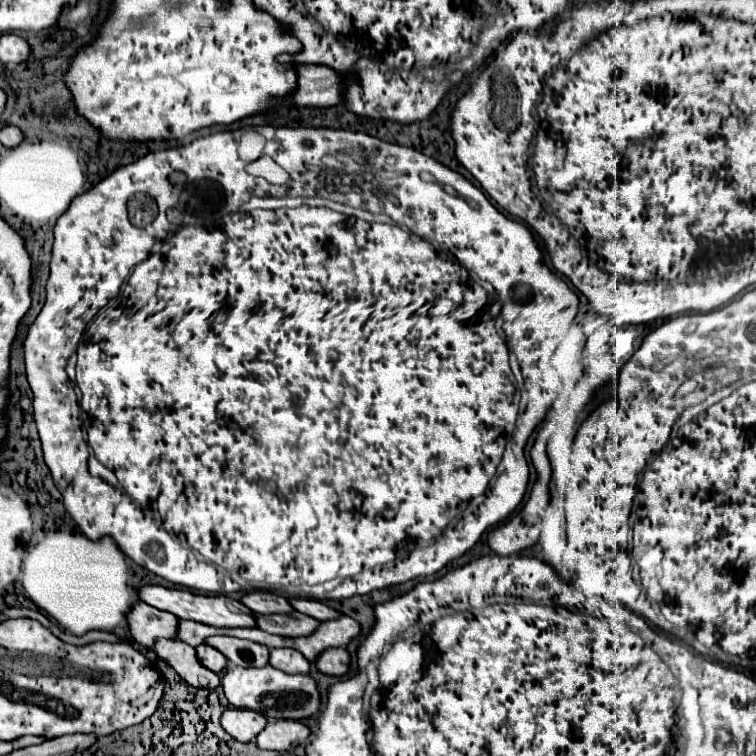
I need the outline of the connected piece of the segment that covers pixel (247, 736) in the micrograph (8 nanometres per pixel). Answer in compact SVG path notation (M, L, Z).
M230 708L220 716L220 724L238 742L250 742L266 726L266 718L256 710Z

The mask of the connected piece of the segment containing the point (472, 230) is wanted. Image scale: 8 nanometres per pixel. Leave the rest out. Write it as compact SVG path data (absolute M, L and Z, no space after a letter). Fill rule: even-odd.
M258 126L258 127L248 127L248 128L243 128L243 129L239 129L239 130L236 130L236 131L234 131L234 132L216 132L216 134L210 134L210 136L206 136L206 138L198 138L198 140L194 140L194 142L192 142L192 144L188 144L188 146L180 146L180 148L170 148L170 150L160 150L160 152L150 152L150 154L146 154L146 156L142 156L142 158L140 158L140 160L136 160L136 162L132 162L132 164L128 164L128 166L122 166L122 168L118 168L118 170L116 170L116 172L112 172L112 174L110 174L110 176L108 176L108 178L104 178L104 180L102 180L102 182L100 182L100 184L98 184L98 186L94 186L94 188L92 188L92 190L88 190L88 192L84 192L84 194L80 194L80 196L76 196L76 198L74 198L74 200L72 200L72 204L70 204L70 208L68 208L68 210L66 210L66 212L64 212L64 214L62 214L62 216L60 216L60 218L58 218L58 222L56 222L56 228L54 228L54 248L52 248L52 256L51 256L51 261L50 261L50 275L49 275L49 278L48 278L48 281L47 281L47 284L46 284L46 301L45 301L45 304L44 304L44 308L42 308L42 312L40 312L40 314L38 314L38 318L36 318L36 322L34 322L34 324L32 324L32 326L30 326L30 330L28 330L28 336L26 336L26 340L24 340L24 356L26 356L26 378L28 378L28 384L30 384L30 388L32 388L32 394L34 394L34 422L36 422L36 426L38 426L38 436L40 436L40 442L42 442L42 452L44 452L44 462L46 462L46 466L48 466L48 468L50 468L50 474L52 474L52 478L54 478L54 484L56 484L56 488L58 488L58 490L60 490L60 494L62 494L62 498L64 498L64 508L66 508L66 512L68 512L68 514L70 514L70 516L72 516L72 518L74 518L74 522L76 522L76 524L78 524L78 528L80 528L80 530L82 530L82 532L84 532L84 534L86 534L86 536L88 536L88 538L90 538L90 540L100 540L100 538L104 538L104 536L110 536L110 538L112 538L112 540L114 540L114 542L116 542L116 546L120 546L120 550L122 550L122 552L124 552L124 554L126 554L126 556L128 556L128 558L130 558L130 560L134 560L134 562L136 562L136 564L138 564L138 566L146 566L146 568L148 568L148 570L150 570L150 572L154 572L154 574L158 574L158 576L162 576L162 578L164 578L164 580L168 580L168 582L172 582L172 584L180 584L180 586L184 586L184 588L190 588L190 590L198 590L198 592L208 592L208 594L230 594L230 592L237 592L237 591L247 591L247 590L250 590L250 589L251 589L251 590L258 590L258 591L264 591L264 590L266 590L266 591L271 591L271 592L277 592L277 593L281 593L281 592L282 592L282 593L284 593L284 594L286 594L286 596L288 596L288 597L289 597L289 598L309 598L309 599L315 599L315 600L326 600L326 598L327 598L327 599L328 599L328 600L340 600L340 599L345 599L345 598L350 598L350 596L356 596L356 594L368 594L368 592L372 592L372 590L382 590L382 588L386 588L386 586L392 586L392 584L400 584L400 582L406 582L406 580L414 580L414 578L420 578L420 576L430 576L430 574L434 574L434 572L438 572L438 570L442 570L442 568L444 568L444 566L446 566L446 564L448 564L448 562L452 562L452 560L456 560L456 558L460 558L460 556L462 556L462 554L464 554L464 552L466 552L466 550L468 550L468 548L472 548L472 546L474 546L474 544L476 544L476 542L478 542L478 538L480 538L480 536L482 536L482 532L484 532L484 530L486 530L486 528L490 528L490 527L492 527L492 526L493 526L493 525L496 525L496 524L497 524L497 523L499 523L499 522L500 522L500 520L504 520L504 518L508 518L508 516L510 516L510 514L512 514L512 512L514 512L514 508L516 508L516 506L518 506L518 504L520 504L520 502L522 502L522 498L524 498L524 492L526 492L526 484L528 484L528 481L529 481L529 467L528 467L528 463L527 463L527 461L526 461L526 458L525 458L525 455L524 455L524 446L526 446L526 440L528 440L528 437L529 437L529 436L530 436L530 435L531 435L531 434L532 434L532 430L534 430L534 428L536 428L536 426L538 426L538 424L540 424L540 422L542 422L542 420L544 420L544 416L546 416L546 412L548 412L548 410L550 410L550 406L552 406L552 402L554 402L554 400L556 400L556 396L558 396L558 394L560 394L560 392L558 392L558 386L556 386L556 382L554 382L554 380L556 380L556 378L554 378L554 376L556 376L556 372L554 372L554 368L552 368L552 364L550 364L550 358L552 358L552 354L554 354L554 350L556 350L556 346L558 346L558 344L560 344L560 342L562 342L562 338L564 338L564 336L566 336L566 332L568 332L568 326L570 326L570 324L572 324L572 320L574 320L574 316L576 316L576 312L578 312L578 296L576 296L576 294L574 294L574 290L570 290L570 288L568 288L568 284L566 284L566 282L564 282L564 280L560 280L560 278L556 278L556 276L554 276L554 274L552 274L552 272L550 272L550 270L548 270L548 268L546 268L546 264L544 264L544 254L542 254L542 250L540 250L540 246L538 246L538 244L536 244L536 240L534 240L534 238L532 238L532 234L530 234L530 232L528 232L528 228L526 228L526 226L524 226L524 224L520 224L520 222L518 222L518 220L512 220L512 218L508 218L508 216L506 216L506 214L504 214L504 212L500 212L500 210L498 210L498 208L496 208L496 206L492 206L492 202L490 202L490 200L488 200L488 198L486 198L486 194L484 194L484 192L482 192L482 190L480 190L480 188L476 188L476 186L474 186L474 184L472 184L472 182L468 182L468 180L466 180L466 178L464 178L464 176L460 176L460 174L458 174L458 172L452 172L452 170L450 170L450 168L446 168L446 166L442 166L442 164L440 164L440 162L436 162L436 160L434 160L434 158L428 158L428 156L424 156L424 154L420 154L420 152L416 152L416 150L414 150L414 148L404 148L404 146L398 146L398 144L388 144L388 142L382 142L382 140L378 140L378 138L372 138L372 136L364 136L364 134L360 134L360 132L346 132L346 130L328 130L328 128L318 128L318 130L314 130L314 128L274 128L274 126ZM248 130L256 130L256 132L260 132L260 134L264 134L264 148L262 148L262 154L260 154L260 156L258 156L258 158L259 158L259 157L261 157L261 156L263 156L263 155L268 155L268 156L270 156L270 158L272 158L272 159L273 159L273 160L274 160L274 161L275 161L275 162L276 162L276 163L277 163L277 164L278 164L278 165L280 165L280 166L281 166L281 167L283 167L283 168L284 168L284 169L285 169L285 170L286 170L286 171L287 171L287 172L288 172L288 173L289 173L289 174L290 174L290 184L288 184L288 186L292 186L292 188L298 188L298 187L306 187L306 186L307 186L307 185L309 185L309 186L310 186L310 187L316 187L316 188L317 188L317 189L318 189L318 188L323 188L323 185L324 185L324 184L318 184L318 183L319 183L319 181L318 181L318 179L317 179L317 178L318 178L318 176L319 176L319 174L320 174L320 173L321 173L321 171L322 171L322 162L320 162L320 154L332 154L332 156L335 156L335 157L336 157L336 160L338 160L338 159L339 159L339 160L340 160L340 161L341 161L341 162L343 162L343 163L344 163L344 164L345 164L345 166L344 166L344 172L345 172L345 173L352 173L352 172L354 172L354 174L362 174L362 172L370 172L370 170L368 170L368 168L366 168L366 166L368 166L368 158L374 158L374 160L372 160L372 174L386 174L386 176L380 176L380 178L378 178L378 182L380 182L380 188L382 188L382 190L384 190L384 192L386 192L386 194L387 194L387 195L388 195L388 196L391 196L391 197L390 197L390 198L389 198L389 199L385 199L385 200L384 200L384 201L383 201L383 202L382 202L382 212L383 212L383 213L384 213L384 214L385 214L385 215L386 215L386 216L387 216L387 218L386 218L386 219L387 219L387 221L388 221L388 220L389 220L389 223L390 223L390 224L392 224L392 225L394 225L394 220L395 220L395 219L396 219L396 221L397 221L397 222L398 222L398 223L399 223L399 224L400 224L400 226L390 226L390 224L374 224L374 222L364 222L364 220L356 220L356 218L346 218L346 216L344 216L344 214L356 214L356 216L358 216L358 214L360 214L360 218L366 218L366 216L362 216L362 214L364 214L364 212L362 212L362 210L356 210L356 208L348 208L348 206L342 206L342 204L336 204L336 202L330 202L330 200L314 200L314 202L312 202L312 200L310 200L310 202L306 202L306 204L310 204L310 206L328 206L328 208L310 208L310 206L302 206L302 204L304 204L304 198L288 198L288 196L286 196L286 198L276 198L276 185L273 185L273 184L270 184L270 183L268 183L268 182L267 182L267 181L266 181L266 180L265 180L265 179L261 179L261 178L258 178L258 177L254 177L254 176L252 176L252 175L249 175L249 174L248 174L248 173L247 173L247 172L246 172L246 166L247 166L247 165L248 165L248 164L249 164L249 163L250 163L250 162L246 162L246 160L242 160L242 159L241 159L241 158L240 158L240 157L239 157L239 154L238 154L238 148L240 148L240 138L242 138L242 136L244 136L244 134L246 134L246 132L248 132ZM394 198L396 198L396 200L398 200L398 202L399 202L399 204L398 204L398 205L396 205L396 206L394 206ZM166 210L180 210L180 212L182 212L182 216L184 216L184 224L182 224L182 226L174 226L174 224L172 224L172 222L170 222L170 220L168 220L168 216L166 216ZM480 280L486 280L486 282L490 282L490 284L492 284L492 286L494 286L494 290L496 290L496 292L498 292L498 296L500 296L500 302L502 302L502 318L504 318L504 326L502 326L502 328L504 328L504 334L506 334L506 342L504 342L504 340L502 340L502 338L500 338L500 336L498 336L498 332L496 332L496 328L494 328L494 322L496 322L496 318L498 318L498 314L500 314L500 306L494 306L494 298L488 298L488 292L486 292L486 288L484 288L484 286L480 286L480 284L478 284L478 282L480 282ZM76 346L78 346L78 362L76 362L76 382L78 382L78 388L80 388L80 392L82 392L82 400L80 400L80 406L82 406L82 410L84 410L84 412L86 412L86 414L88 414L88 424L86 424L86 430L88 430L88 442L90 442L90 446L92 446L92 450L94 450L94 454L96 454L96 458L98 458L98 462L100 462L100 464L104 464L104 466L106 466L106 468L110 468L110 470L112 470L112 472L114 472L114 474L116 474L116 478L118 478L118 482L120 482L120 486L122 486L122 488L124 488L124 492L122 492L122 490L116 490L116 488L114 488L114 486L110 486L110 484L106 484L106 482L104 482L104 480L100 480L100 478L94 478L94 476L90 476L90 472L88 472L88 448L86 448L86 442L84 442L84 434L82 434L82 428L80 428L80 418L78 418L78 416L80 416L80 408L78 408L78 400L76 400L76 394L74 394L74 386L72 386L72 382L70 382L70 378L68 378L68 374L66 374L66 362L68 362L68 358L70 358L70 356L72 356L72 354L74 354L74 352L76 352ZM508 350L510 350L510 352L512 352L512 354L514 354L514 356L516 356L516 360L518 360L518 364L520 364L520 370L522 370L522 376L524 376L524 389L525 389L525 391L526 391L526 392L527 392L527 397L522 397L522 399L521 399L521 402L520 402L520 392L518 392L518 388L516 388L516 380L514 380L514 376L512 376L512 372L510 372L510 364L508 364ZM514 422L516 422L516 429L515 429L515 431L514 431L514 432L513 432L513 434L512 434L512 438L511 438L511 439L510 439L510 441L509 441L509 443L508 443L508 444L507 444L507 446L506 446L506 442L508 442L508 438L506 438L506 432L512 432L512 430L514 430ZM484 494L485 494L485 498L484 498L484 500L483 500L483 502L482 502L482 504L470 504L470 502L472 502L472 498L480 498L480 496L484 496ZM282 564L286 564L286 568L290 568L290 566L288 566L288 564L310 564L310 570L308 570L308 572L304 572L304 570L282 570L282 568L284 568L284 566L282 566Z

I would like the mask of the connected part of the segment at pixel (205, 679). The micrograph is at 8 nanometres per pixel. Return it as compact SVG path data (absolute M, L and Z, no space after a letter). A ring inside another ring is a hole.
M158 638L152 646L152 650L156 652L158 658L162 658L168 666L172 666L176 670L176 674L186 680L190 686L196 688L204 688L204 686L220 686L220 678L218 674L210 672L208 668L204 668L192 646L188 646L186 642L180 640L164 640Z

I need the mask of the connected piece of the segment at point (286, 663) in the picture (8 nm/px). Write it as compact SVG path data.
M272 648L270 650L270 666L290 672L290 674L308 674L310 672L310 662L292 648Z

